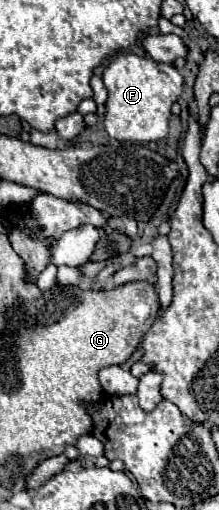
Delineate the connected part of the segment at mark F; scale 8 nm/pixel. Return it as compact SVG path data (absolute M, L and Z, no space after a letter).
M133 53L117 55L103 71L103 83L109 93L105 129L117 141L159 141L167 137L171 105L181 95L183 77L169 63L157 63L151 57Z

